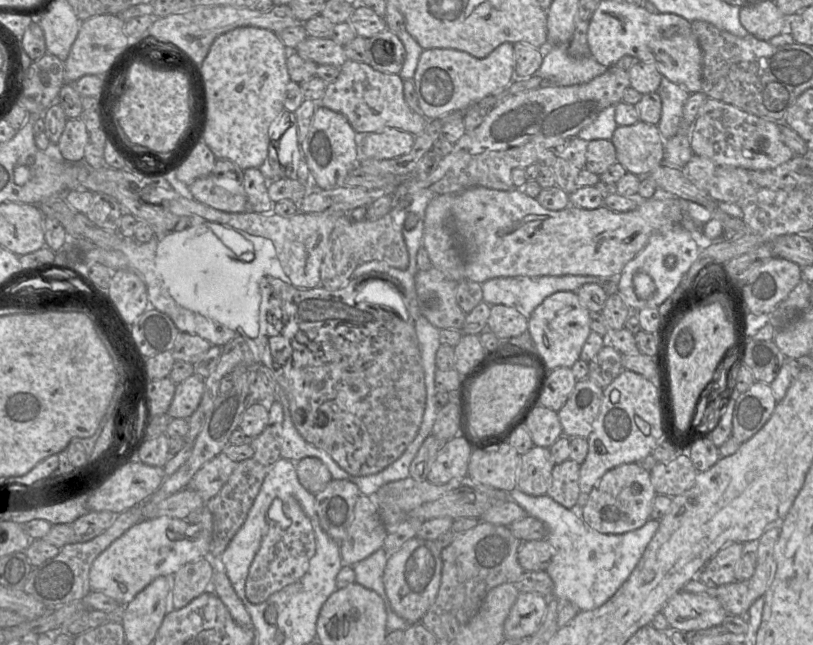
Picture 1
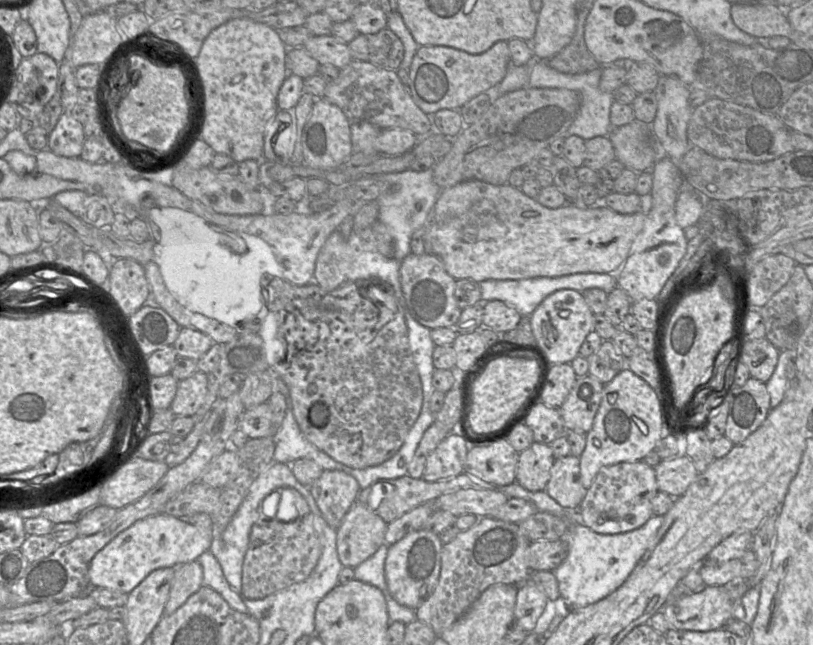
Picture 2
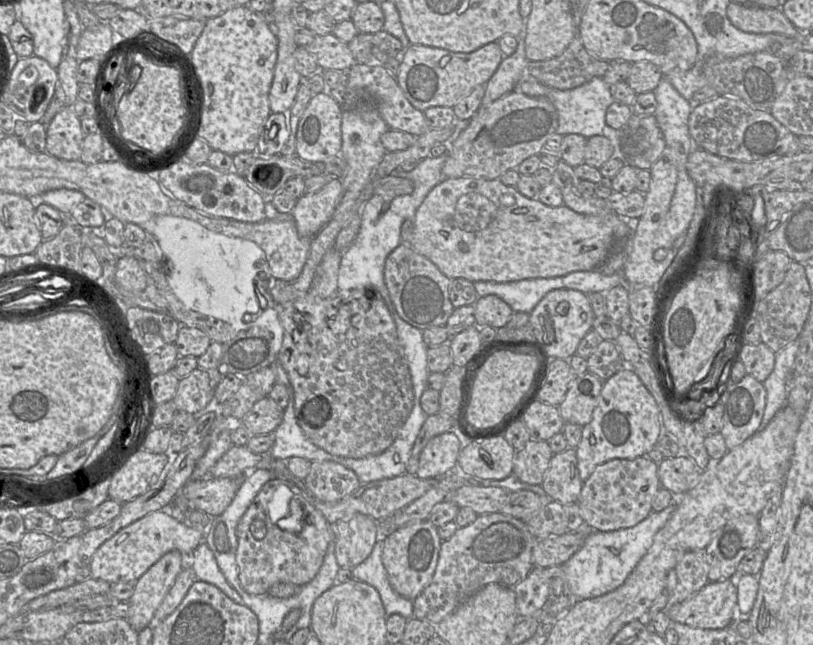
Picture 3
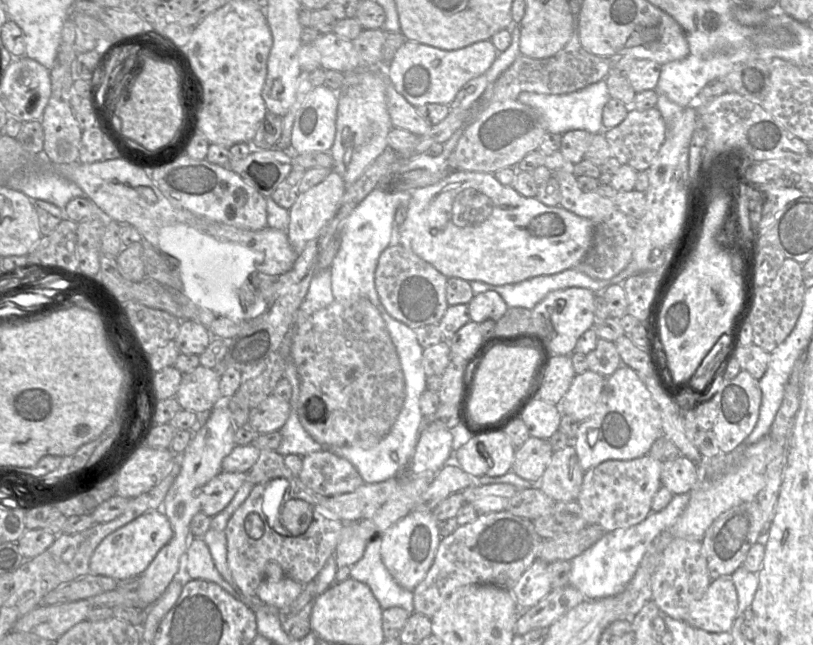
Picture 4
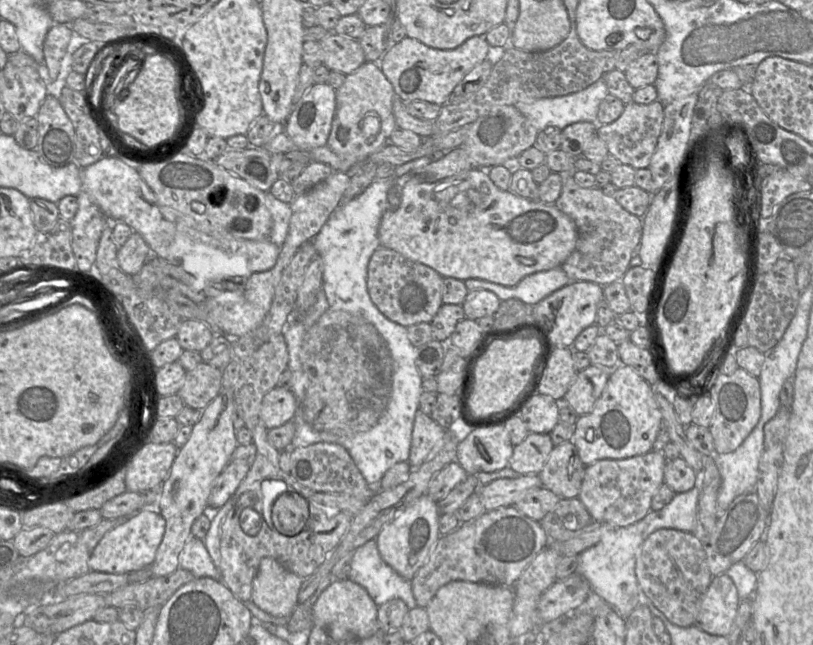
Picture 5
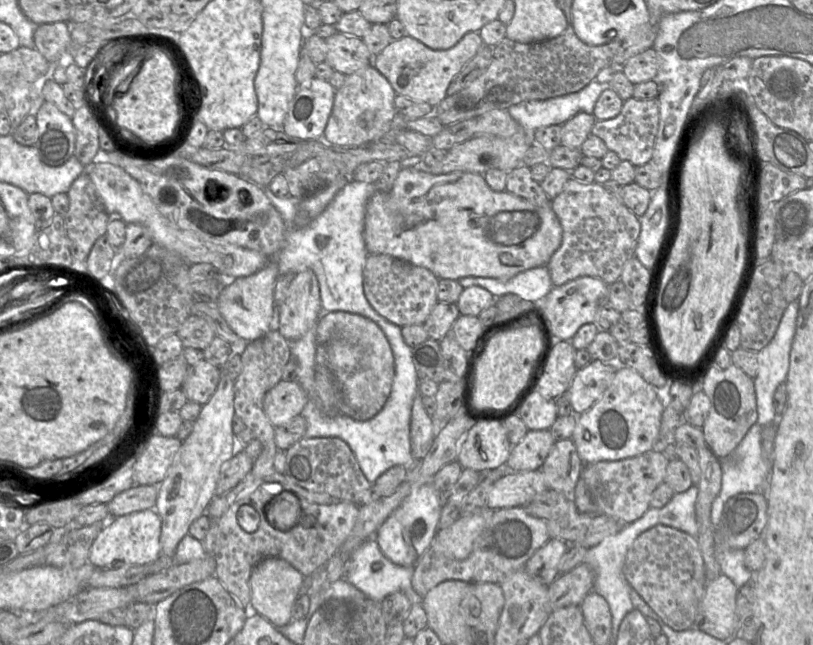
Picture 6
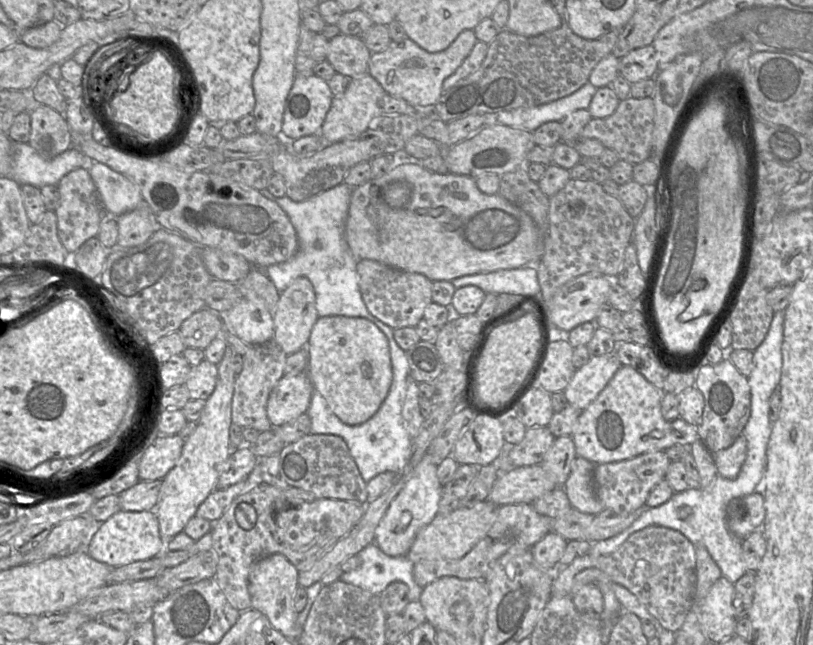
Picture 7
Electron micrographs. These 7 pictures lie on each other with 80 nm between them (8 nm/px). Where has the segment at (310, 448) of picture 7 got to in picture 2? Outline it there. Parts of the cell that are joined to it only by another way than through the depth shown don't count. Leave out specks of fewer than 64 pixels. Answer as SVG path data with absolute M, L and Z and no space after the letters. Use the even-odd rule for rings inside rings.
M323 470L309 490L327 524L337 529L357 500L361 487L357 480L340 470Z

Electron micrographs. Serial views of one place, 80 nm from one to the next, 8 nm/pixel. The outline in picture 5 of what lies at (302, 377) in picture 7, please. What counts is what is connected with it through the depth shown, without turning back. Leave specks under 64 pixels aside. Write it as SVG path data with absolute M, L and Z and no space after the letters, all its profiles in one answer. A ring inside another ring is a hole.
M276 386L264 396L260 416L266 428L270 430L292 421L296 408L297 402L294 393Z

